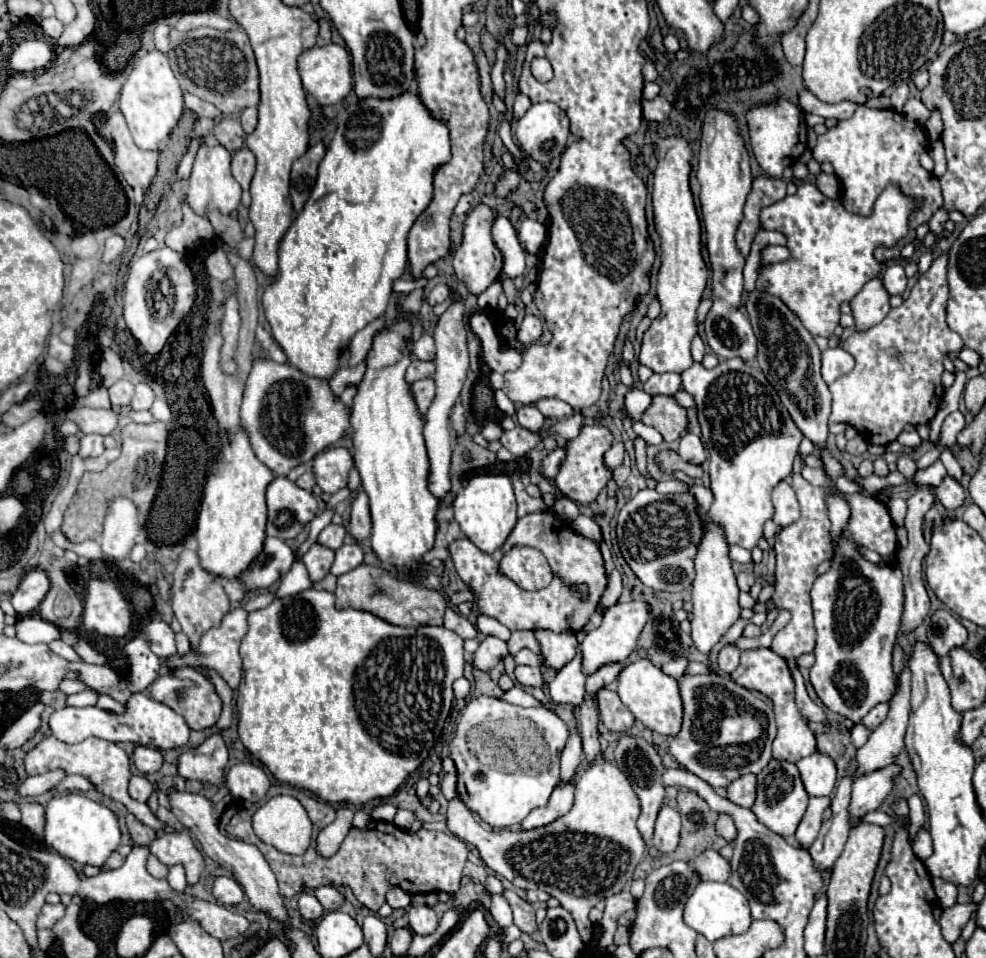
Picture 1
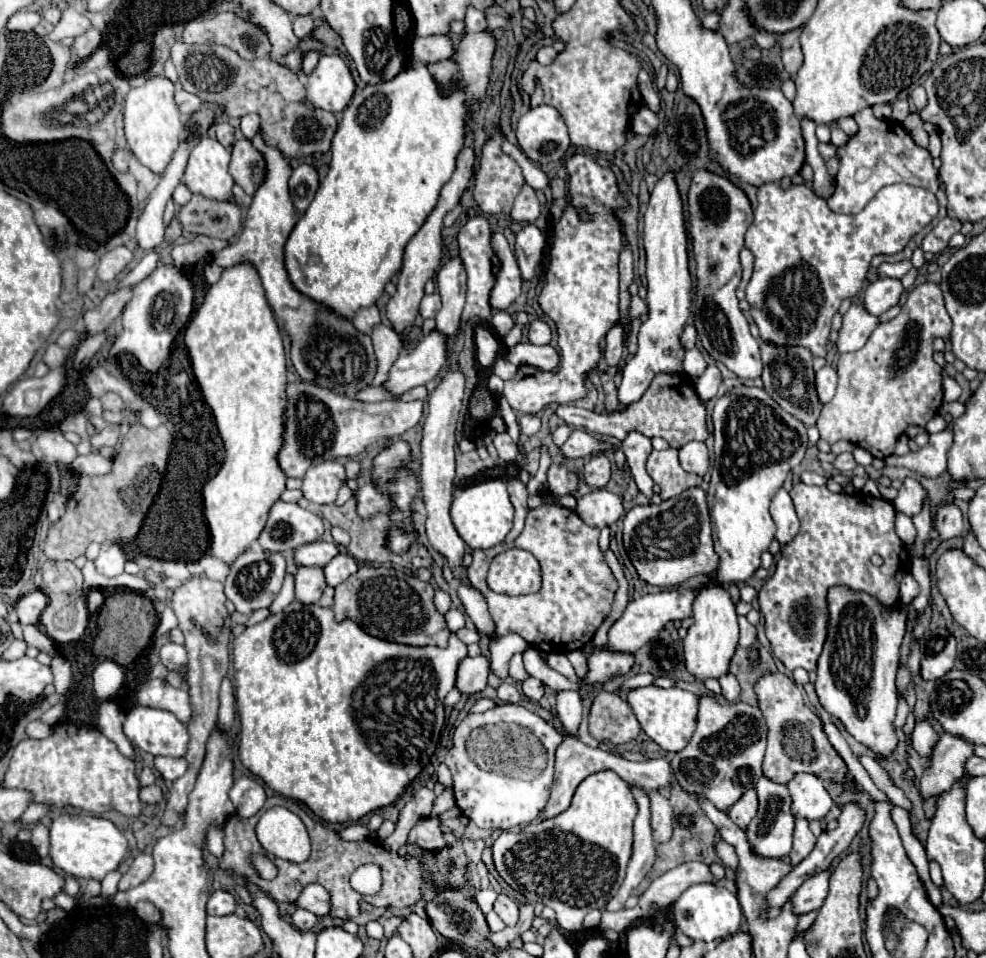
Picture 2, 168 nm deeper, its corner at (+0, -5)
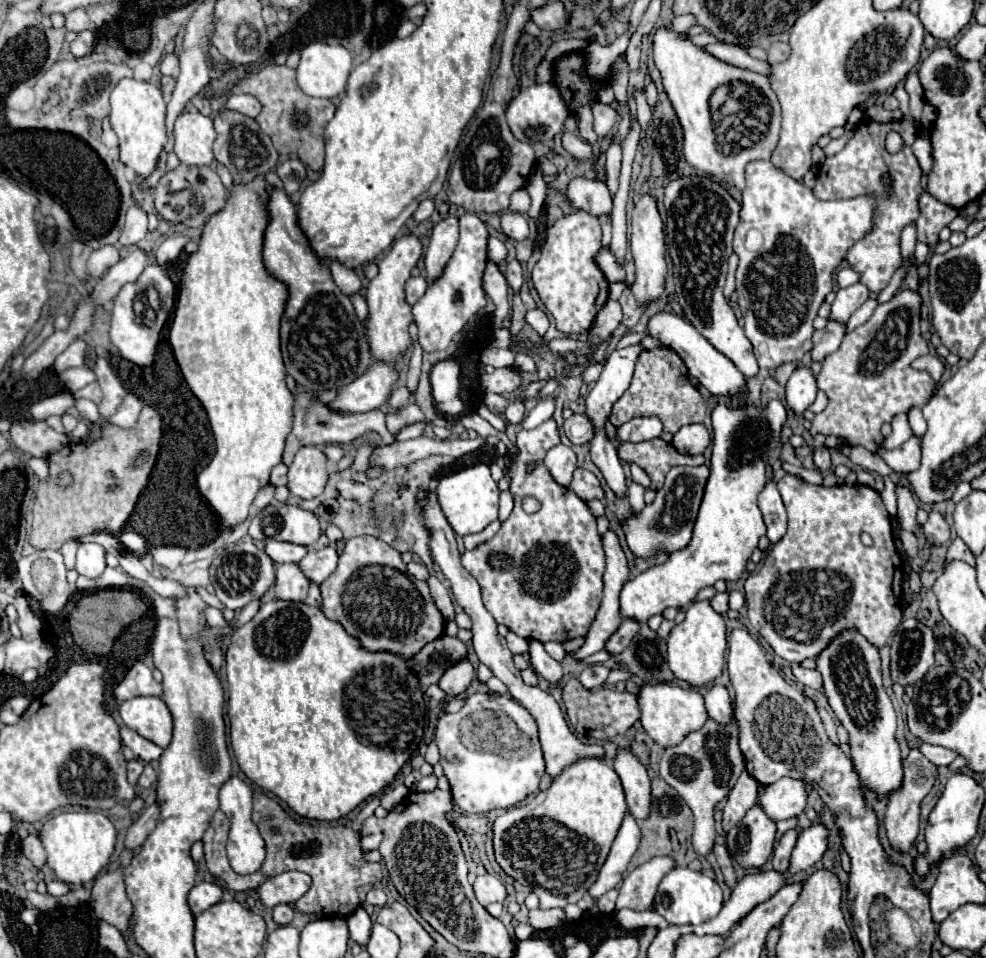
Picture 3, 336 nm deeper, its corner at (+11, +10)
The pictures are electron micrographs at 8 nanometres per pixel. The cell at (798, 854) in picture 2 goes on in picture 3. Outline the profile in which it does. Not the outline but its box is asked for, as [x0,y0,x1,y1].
[773,830,797,872]

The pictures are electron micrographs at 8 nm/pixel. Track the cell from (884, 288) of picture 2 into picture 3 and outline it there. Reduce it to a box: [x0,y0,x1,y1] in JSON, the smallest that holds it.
[829,284,869,324]

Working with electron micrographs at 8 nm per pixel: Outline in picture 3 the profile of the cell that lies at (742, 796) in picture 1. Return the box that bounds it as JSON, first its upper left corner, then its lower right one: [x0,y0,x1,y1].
[723,772,757,832]

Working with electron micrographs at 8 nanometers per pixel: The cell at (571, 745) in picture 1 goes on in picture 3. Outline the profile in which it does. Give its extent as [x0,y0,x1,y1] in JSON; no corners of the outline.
[529,640,563,684]

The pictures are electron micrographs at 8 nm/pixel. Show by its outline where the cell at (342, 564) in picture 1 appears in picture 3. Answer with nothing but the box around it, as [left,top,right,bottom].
[299,546,339,584]

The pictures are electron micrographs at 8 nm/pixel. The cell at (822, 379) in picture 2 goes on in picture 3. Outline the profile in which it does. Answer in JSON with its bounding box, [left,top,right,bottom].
[785,368,817,418]

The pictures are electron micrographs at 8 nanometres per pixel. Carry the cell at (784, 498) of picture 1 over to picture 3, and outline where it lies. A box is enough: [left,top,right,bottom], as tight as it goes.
[759,482,787,544]

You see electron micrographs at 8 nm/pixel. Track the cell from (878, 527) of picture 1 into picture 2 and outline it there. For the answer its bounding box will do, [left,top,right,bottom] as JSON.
[758,483,910,671]

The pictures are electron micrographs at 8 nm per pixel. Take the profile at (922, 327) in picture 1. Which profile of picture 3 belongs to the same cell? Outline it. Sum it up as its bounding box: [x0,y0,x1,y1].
[813,290,937,452]

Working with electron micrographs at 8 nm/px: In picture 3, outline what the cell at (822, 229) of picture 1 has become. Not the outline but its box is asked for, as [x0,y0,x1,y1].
[733,162,875,370]

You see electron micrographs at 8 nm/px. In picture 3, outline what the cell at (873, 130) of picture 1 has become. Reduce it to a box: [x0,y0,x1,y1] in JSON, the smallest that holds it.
[813,120,923,292]

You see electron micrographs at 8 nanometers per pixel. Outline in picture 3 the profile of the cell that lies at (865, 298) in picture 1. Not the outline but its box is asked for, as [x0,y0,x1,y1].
[811,320,845,362]

